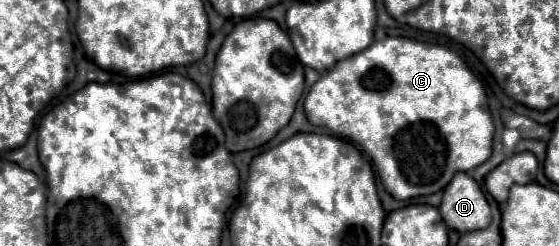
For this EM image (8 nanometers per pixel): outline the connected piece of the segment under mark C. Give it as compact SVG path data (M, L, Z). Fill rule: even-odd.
M386 37L382 41L372 43L372 47L368 47L368 51L360 51L360 53L336 63L330 71L326 71L312 85L312 89L310 89L310 93L306 95L306 101L304 101L304 111L306 111L306 117L308 117L308 121L312 125L328 127L336 135L352 139L354 143L358 143L370 155L370 159L376 165L376 171L380 175L380 181L382 181L384 189L394 199L412 199L412 197L436 193L436 191L444 189L450 183L454 173L470 171L470 169L482 165L492 155L492 139L494 139L494 123L492 123L492 115L490 115L490 111L486 107L488 107L488 101L486 101L486 93L484 93L482 83L476 79L476 75L468 69L468 65L452 49L448 49L446 45L414 41L414 39L408 39L408 37Z

